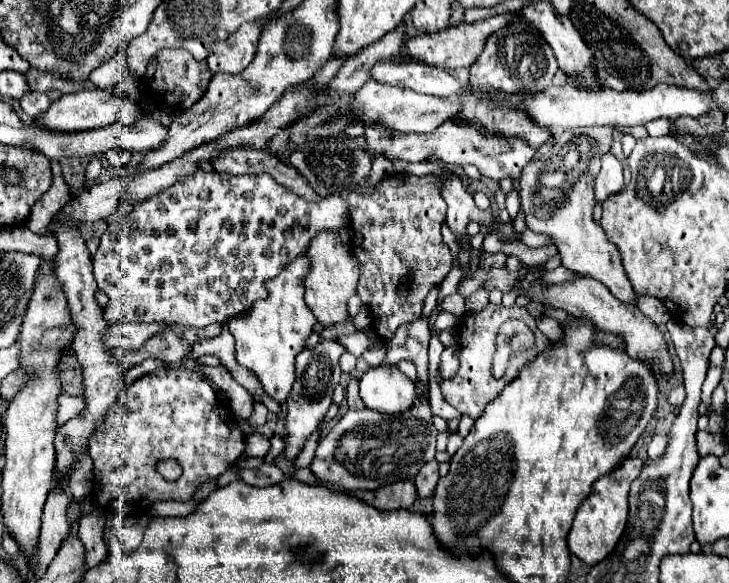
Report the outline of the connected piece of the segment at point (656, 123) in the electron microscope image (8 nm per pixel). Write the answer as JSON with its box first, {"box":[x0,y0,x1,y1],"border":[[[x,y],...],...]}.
{"box":[646,118,672,136],"border":[[[666,118],[664,120],[652,120],[646,124],[646,130],[650,136],[668,136],[670,128],[672,128],[672,124]]]}

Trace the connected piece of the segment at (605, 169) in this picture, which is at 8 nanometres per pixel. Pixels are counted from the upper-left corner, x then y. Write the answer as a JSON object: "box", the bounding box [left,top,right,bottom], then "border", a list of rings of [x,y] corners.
{"box":[594,154,624,204],"border":[[[604,154],[604,156],[606,158],[602,158],[602,168],[600,168],[596,182],[594,182],[596,204],[602,204],[608,196],[612,196],[624,188],[622,164],[614,158],[614,154]]]}

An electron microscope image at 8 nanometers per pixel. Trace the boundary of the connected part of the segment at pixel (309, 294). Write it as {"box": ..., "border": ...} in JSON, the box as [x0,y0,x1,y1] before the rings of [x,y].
{"box":[304,232,360,328],"border":[[[318,232],[308,248],[308,258],[312,260],[312,272],[304,280],[306,286],[306,306],[316,316],[316,322],[324,328],[336,326],[350,320],[348,314],[348,298],[356,294],[358,278],[360,278],[360,264],[354,250],[348,244],[342,244],[338,232]]]}

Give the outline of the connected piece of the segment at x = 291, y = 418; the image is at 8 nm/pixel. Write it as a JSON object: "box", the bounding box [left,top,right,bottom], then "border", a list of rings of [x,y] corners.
{"box":[284,340,346,460],"border":[[[322,340],[314,348],[306,348],[296,356],[296,380],[286,398],[286,418],[284,418],[284,460],[296,460],[302,452],[306,440],[320,428],[324,416],[332,404],[332,394],[336,384],[340,382],[340,366],[338,358],[346,352],[336,340]]]}

